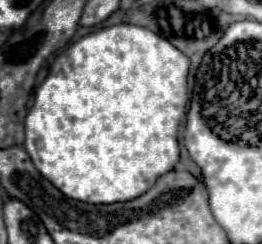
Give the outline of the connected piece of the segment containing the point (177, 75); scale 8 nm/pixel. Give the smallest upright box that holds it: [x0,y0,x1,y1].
[24,25,190,203]

